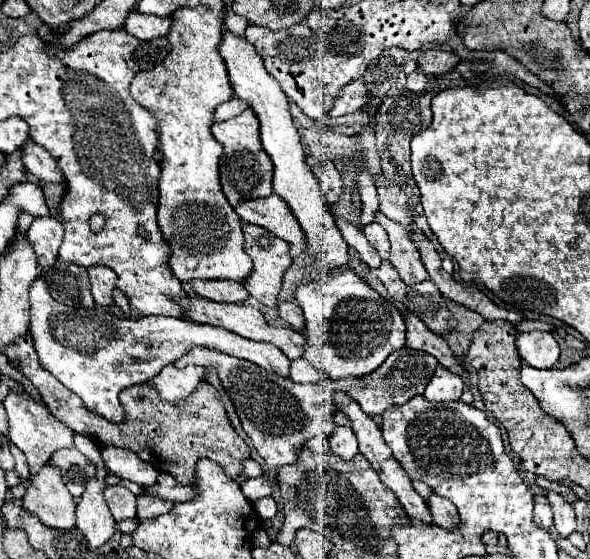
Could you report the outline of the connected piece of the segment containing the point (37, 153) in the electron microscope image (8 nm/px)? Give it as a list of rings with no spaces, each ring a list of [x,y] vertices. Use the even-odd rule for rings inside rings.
[[[29,140],[23,148],[23,164],[25,168],[35,174],[39,180],[53,180],[53,182],[61,182],[63,172],[57,168],[55,160],[45,152],[45,148],[37,146],[37,142]]]

